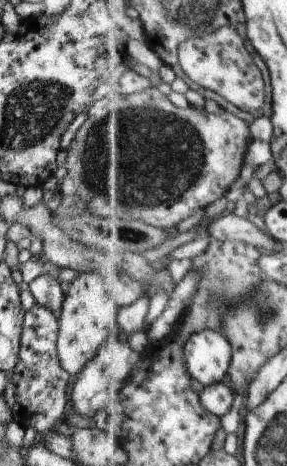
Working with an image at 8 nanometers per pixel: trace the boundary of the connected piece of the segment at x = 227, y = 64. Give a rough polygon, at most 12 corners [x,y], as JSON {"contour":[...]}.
{"contour":[[234,25],[181,45],[199,85],[241,110],[266,105],[265,79]]}

